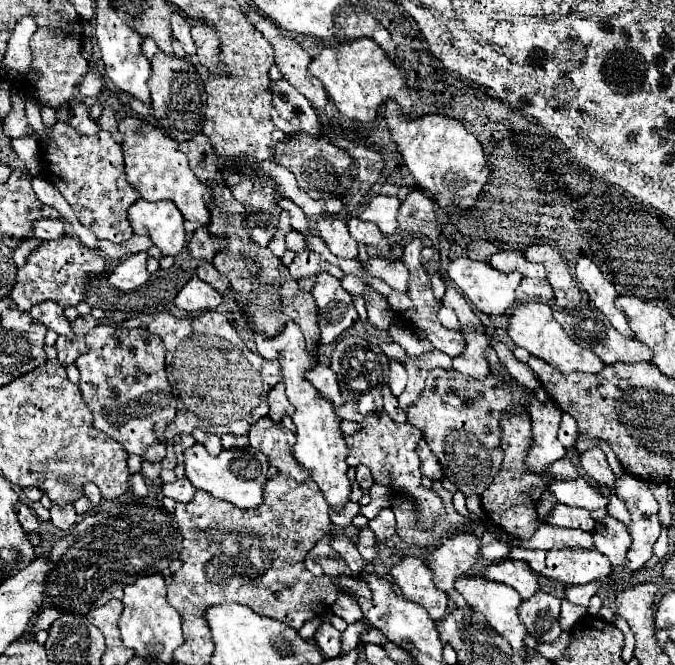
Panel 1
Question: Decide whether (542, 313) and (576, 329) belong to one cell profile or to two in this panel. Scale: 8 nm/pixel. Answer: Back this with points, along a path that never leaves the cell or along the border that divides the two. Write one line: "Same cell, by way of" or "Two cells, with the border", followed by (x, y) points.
Two cells, with the border (554, 308), (554, 318), (562, 325), (566, 334), (576, 344), (579, 344)

